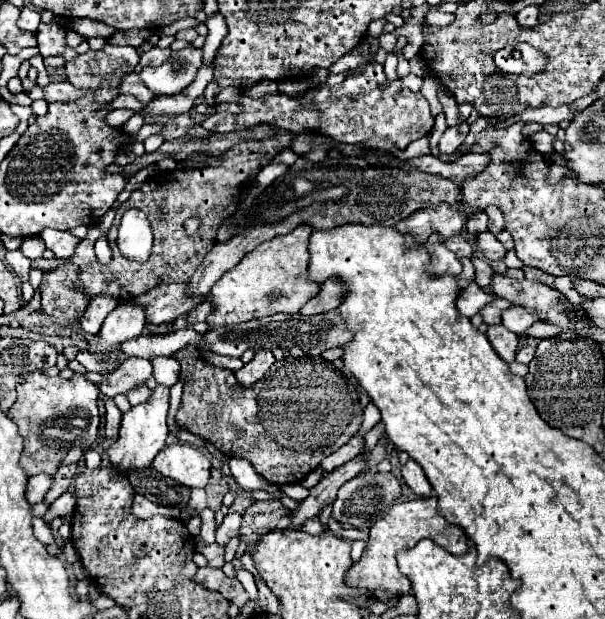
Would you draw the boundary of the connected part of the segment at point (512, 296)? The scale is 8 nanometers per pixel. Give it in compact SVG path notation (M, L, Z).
M495 273L491 279L491 291L497 297L503 297L515 305L527 307L527 309L539 309L539 317L543 321L557 323L563 331L573 329L573 323L565 315L565 307L561 305L561 293L539 283L539 281L517 281L507 275Z

